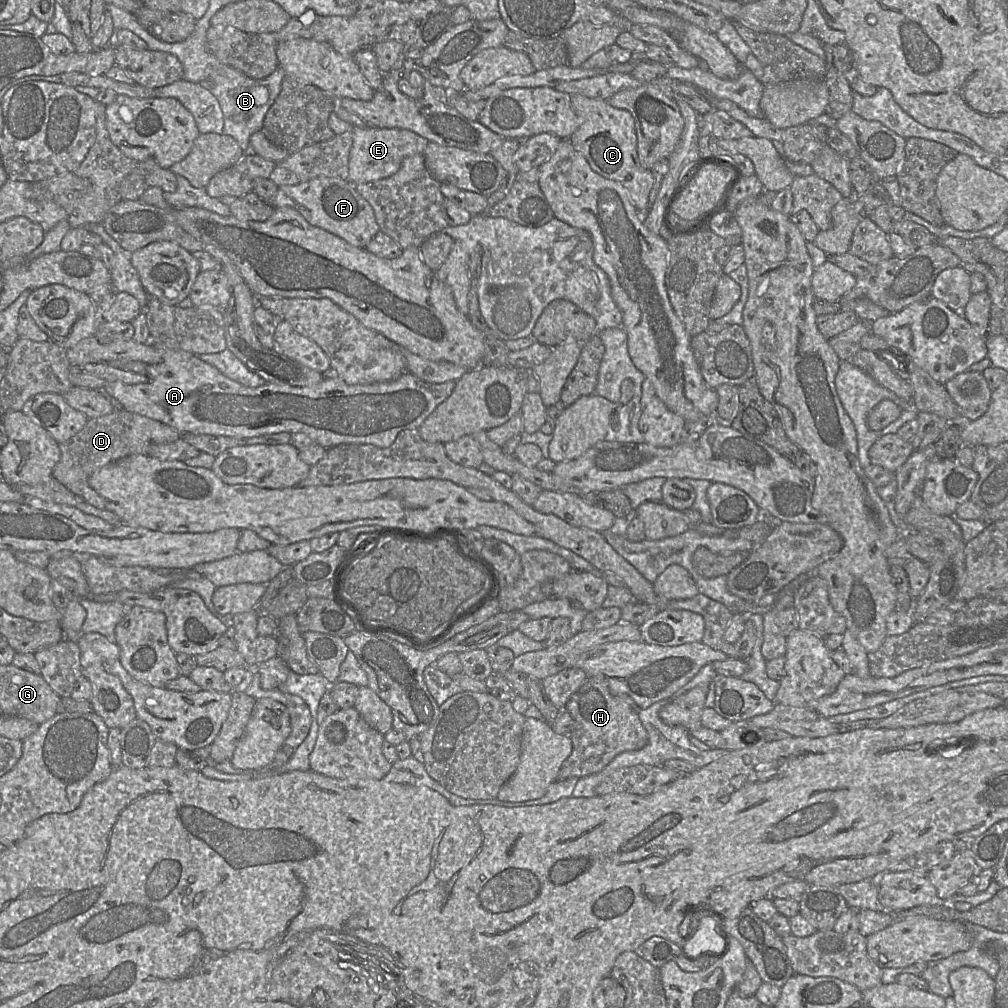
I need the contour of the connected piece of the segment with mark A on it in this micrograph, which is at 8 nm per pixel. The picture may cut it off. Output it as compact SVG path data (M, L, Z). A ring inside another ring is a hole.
M163 346L154 347L162 351L162 360L147 366L148 382L126 384L116 381L106 385L104 389L118 400L125 410L160 421L181 434L248 439L281 432L304 433L314 443L326 449L341 444L372 444L379 448L387 448L393 444L402 430L418 429L437 406L451 395L457 382L449 380L440 384L429 383L405 372L387 382L349 385L331 372L324 375L320 383L311 387L293 387L266 382L262 386L249 388L229 379L217 368L190 352Z

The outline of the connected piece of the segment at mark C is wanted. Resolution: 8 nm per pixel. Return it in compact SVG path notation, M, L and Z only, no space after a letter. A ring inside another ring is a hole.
M579 94L570 96L572 109L580 120L578 129L569 138L573 148L585 157L596 173L622 184L642 216L648 208L654 176L651 169L646 169L640 164L633 116L624 109L612 107L607 100L589 98Z

